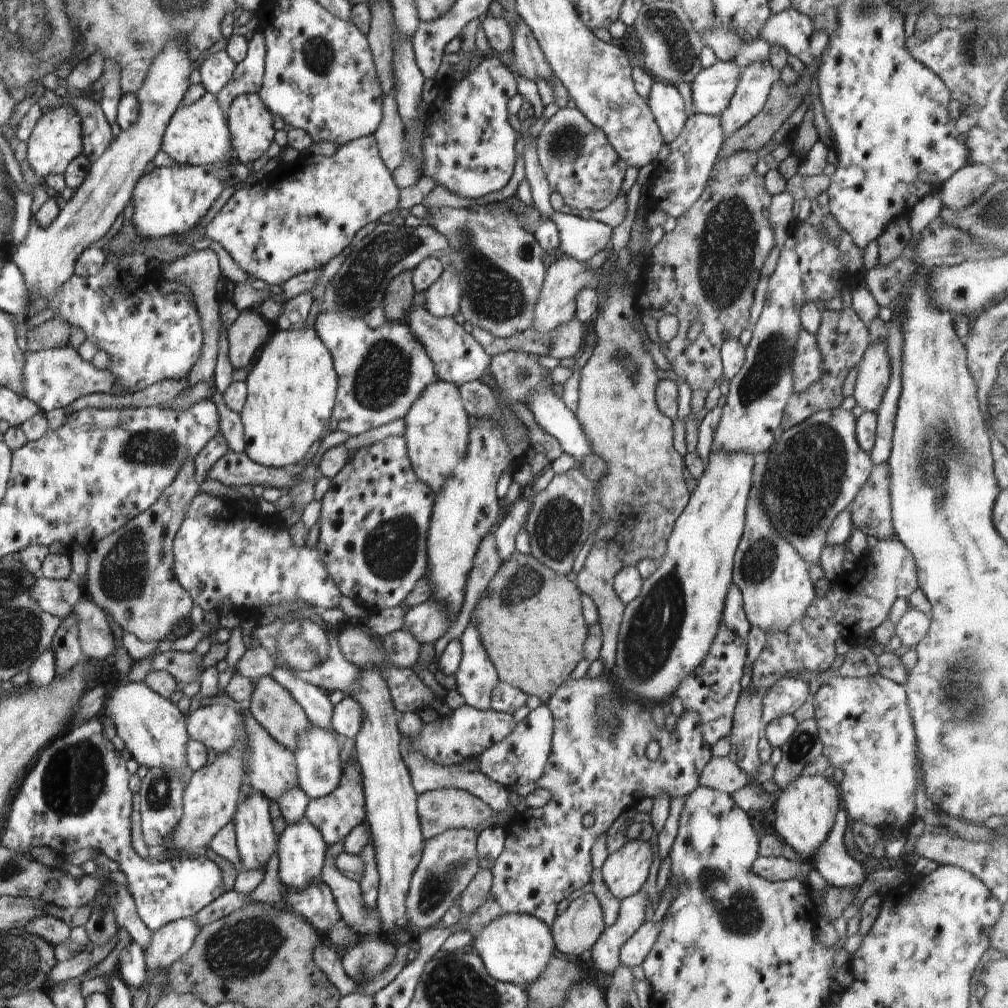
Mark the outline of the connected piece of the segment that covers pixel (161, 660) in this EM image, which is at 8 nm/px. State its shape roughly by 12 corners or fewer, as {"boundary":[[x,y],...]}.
{"boundary":[[194,651],[158,653],[150,671],[168,672],[180,686],[198,680]]}

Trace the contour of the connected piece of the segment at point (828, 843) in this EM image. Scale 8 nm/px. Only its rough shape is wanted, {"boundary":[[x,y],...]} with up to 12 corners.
{"boundary":[[841,804],[814,866],[829,885],[859,888],[868,871],[843,843],[849,821]]}

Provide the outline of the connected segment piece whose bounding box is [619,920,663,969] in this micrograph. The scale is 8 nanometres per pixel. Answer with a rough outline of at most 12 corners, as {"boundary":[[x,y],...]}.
{"boundary":[[663,920],[644,921],[624,943],[619,961],[628,968],[640,966]]}

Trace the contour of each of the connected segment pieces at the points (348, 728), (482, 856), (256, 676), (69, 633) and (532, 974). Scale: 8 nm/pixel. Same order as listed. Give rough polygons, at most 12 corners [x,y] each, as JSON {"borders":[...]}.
{"borders":[[[352,697],[332,706],[331,726],[340,739],[355,738],[363,712]],[[495,823],[478,831],[481,869],[491,870],[502,852],[506,830]],[[258,645],[246,649],[234,670],[256,683],[281,660]],[[62,619],[51,647],[57,676],[66,676],[82,657],[77,624]],[[506,913],[471,940],[494,980],[525,988],[557,954],[537,916]]]}

